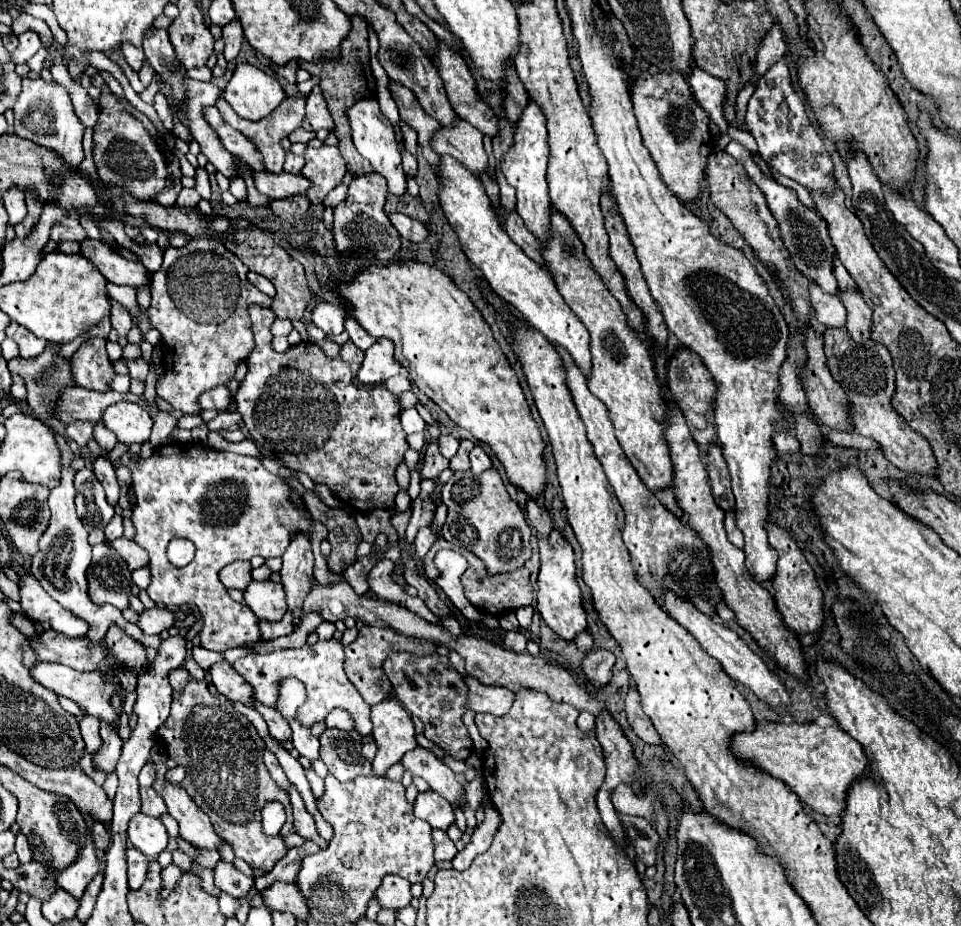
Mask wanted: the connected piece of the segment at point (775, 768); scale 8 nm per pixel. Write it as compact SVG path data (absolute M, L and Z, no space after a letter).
M761 722L753 732L743 732L733 738L733 754L745 762L753 762L763 772L787 782L803 804L825 816L843 816L847 792L853 782L869 772L869 760L845 730L839 726L821 728L815 722L775 724Z

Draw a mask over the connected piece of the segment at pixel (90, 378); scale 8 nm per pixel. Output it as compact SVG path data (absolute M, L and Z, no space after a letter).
M91 338L83 342L71 358L71 368L75 386L109 390L115 370L107 356L105 338Z

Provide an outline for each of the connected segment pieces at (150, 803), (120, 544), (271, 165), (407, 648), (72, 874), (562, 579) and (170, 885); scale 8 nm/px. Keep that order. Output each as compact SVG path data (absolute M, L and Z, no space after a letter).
M141 788L141 812L153 818L161 818L165 814L165 802L153 788Z
M117 538L117 540L113 540L113 542L107 542L111 548L115 548L123 558L125 558L125 562L129 564L129 570L137 570L137 568L143 568L143 566L147 566L147 562L149 562L149 558L147 558L147 554L145 554L145 550L137 544L137 542L133 542L133 540L127 540L127 538Z
M219 98L219 102L217 102L217 108L219 108L219 112L221 112L221 116L225 118L227 124L231 124L233 128L237 128L241 134L249 136L249 138L255 142L257 150L259 150L261 156L263 156L265 168L267 168L269 172L281 172L281 170L283 170L285 150L281 148L281 138L287 138L295 128L301 126L301 120L303 120L303 116L305 116L305 100L303 100L303 98L285 98L285 100L277 106L277 110L273 110L273 114L269 114L269 116L265 116L263 120L257 120L257 122L243 120L241 116L233 114L233 110L231 110L229 106L225 106L225 102L223 102L221 98Z
M363 626L359 630L359 636L355 638L355 642L351 642L349 646L345 646L345 672L351 680L351 684L357 688L357 692L363 696L365 702L369 702L371 706L377 700L387 698L393 692L390 681L385 672L383 672L383 662L387 658L387 654L391 652L411 652L411 654L435 654L437 652L437 644L435 642L425 642L421 638L413 638L413 636L405 636L397 630L389 630L389 628L377 628L377 626Z
M89 836L83 850L81 850L81 856L77 858L77 862L73 862L73 866L63 870L57 878L57 886L63 888L65 892L73 894L73 898L77 898L77 900L81 900L81 894L85 892L85 886L99 872L99 864L97 864L97 858L95 858L93 850L95 850L93 840Z
M553 530L547 538L539 538L541 570L537 576L537 608L547 622L547 626L561 636L563 640L573 640L579 632L587 628L587 614L581 604L581 590L575 582L575 562L573 548L561 536L559 530Z
M169 864L167 868L163 868L161 870L161 880L163 880L163 886L167 888L167 890L173 890L175 888L175 884L177 884L177 880L181 878L181 868L179 866L175 866L175 864Z

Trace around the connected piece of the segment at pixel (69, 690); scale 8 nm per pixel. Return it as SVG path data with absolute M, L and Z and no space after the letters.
M39 662L33 666L33 678L43 684L45 688L53 690L57 696L65 696L69 700L73 700L77 706L81 706L89 716L95 716L99 718L101 722L107 722L109 726L113 726L113 730L119 728L119 714L113 710L111 706L111 698L113 694L119 692L119 686L117 682L111 682L107 678L103 678L103 674L99 672L77 672L69 666L61 666L61 664L55 664L55 662Z

